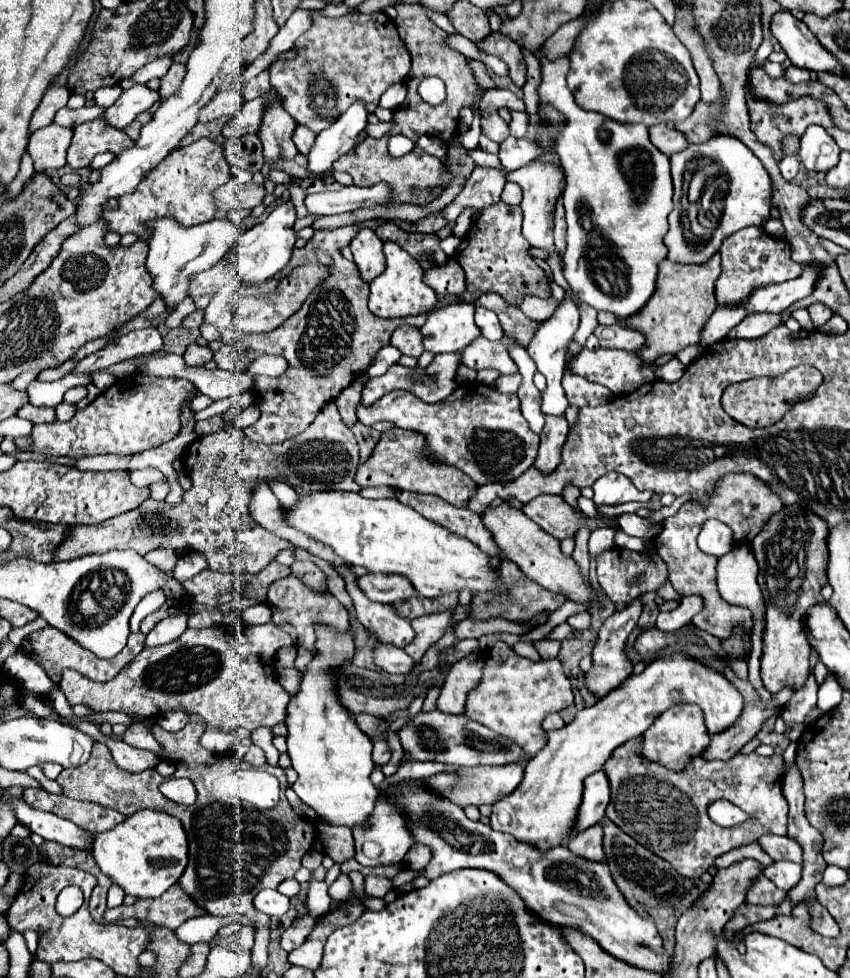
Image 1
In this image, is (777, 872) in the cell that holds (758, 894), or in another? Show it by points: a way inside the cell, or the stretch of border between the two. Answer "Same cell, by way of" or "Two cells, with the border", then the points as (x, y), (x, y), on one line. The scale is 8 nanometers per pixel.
Two cells, with the border (762, 874), (769, 881), (772, 881), (777, 887), (779, 887), (779, 889), (784, 889), (788, 892)

